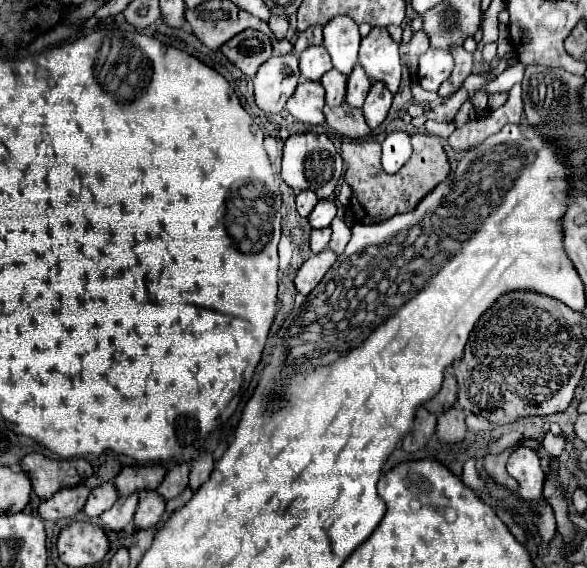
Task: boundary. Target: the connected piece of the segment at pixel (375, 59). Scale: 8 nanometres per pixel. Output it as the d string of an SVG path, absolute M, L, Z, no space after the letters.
M374 27L370 35L362 39L358 59L372 81L382 81L380 71L386 65L386 87L390 89L392 95L398 91L400 77L402 77L398 43L392 41L390 33L384 27Z

